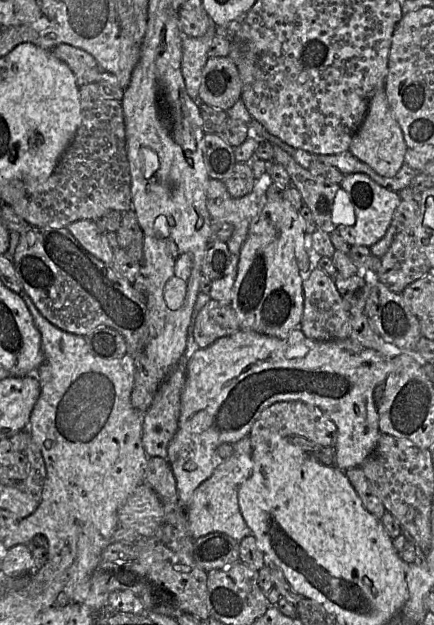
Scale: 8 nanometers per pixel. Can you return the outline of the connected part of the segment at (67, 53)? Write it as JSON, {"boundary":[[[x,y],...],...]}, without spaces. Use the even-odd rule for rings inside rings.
{"boundary":[[[57,44],[50,50],[67,64],[78,84],[95,82],[101,67],[88,51],[71,44]]]}

